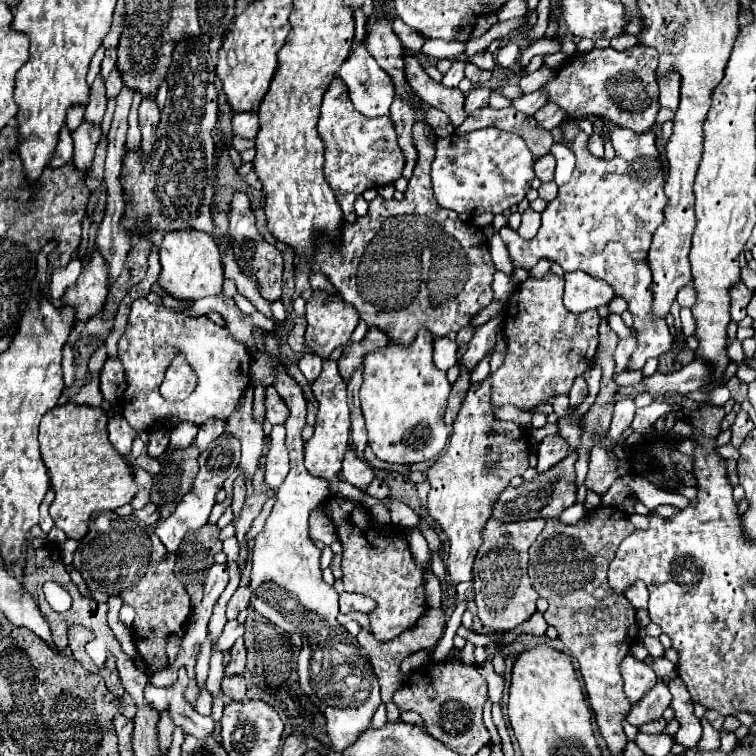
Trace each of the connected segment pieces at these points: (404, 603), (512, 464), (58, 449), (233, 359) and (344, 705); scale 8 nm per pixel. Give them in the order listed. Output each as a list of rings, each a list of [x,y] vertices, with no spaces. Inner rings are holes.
[[[329,497],[325,501],[325,507],[327,515],[337,527],[337,537],[343,543],[341,571],[345,591],[363,593],[377,603],[377,607],[369,611],[369,623],[375,639],[389,641],[401,635],[405,629],[417,623],[423,611],[427,611],[423,593],[423,569],[415,565],[405,541],[385,539],[383,535],[379,535],[379,529],[375,527],[375,523],[371,523],[363,505]]]
[[[491,375],[481,383],[471,383],[465,401],[453,423],[453,433],[443,455],[429,467],[431,483],[427,513],[435,527],[447,537],[447,575],[453,585],[471,581],[471,567],[475,551],[479,549],[479,535],[483,523],[491,517],[491,507],[497,495],[509,485],[515,475],[523,475],[529,467],[527,435],[515,423],[499,421],[491,409]],[[499,463],[499,469],[487,465]]]
[[[65,403],[49,409],[39,425],[39,443],[55,491],[49,513],[69,539],[81,539],[87,533],[91,515],[113,511],[133,499],[137,487],[125,457],[107,439],[107,415],[101,407]]]
[[[135,299],[123,337],[119,339],[119,361],[125,367],[127,387],[121,397],[121,415],[135,431],[151,431],[155,419],[193,421],[201,427],[207,419],[227,419],[239,405],[251,377],[251,353],[243,341],[231,337],[225,327],[215,325],[209,317],[185,317],[165,305]],[[181,351],[199,373],[199,385],[185,401],[169,403],[159,395],[159,385],[171,355]]]
[[[279,371],[279,379],[273,383],[273,387],[277,389],[281,399],[289,407],[289,417],[285,421],[285,429],[287,429],[285,445],[287,445],[287,451],[289,451],[291,469],[289,469],[289,475],[285,477],[285,481],[281,483],[281,487],[277,489],[277,501],[273,505],[273,511],[267,518],[263,531],[253,541],[251,581],[249,581],[251,607],[255,611],[259,611],[263,617],[267,617],[271,623],[275,623],[277,627],[281,627],[283,631],[297,633],[303,639],[303,647],[301,647],[301,653],[299,653],[299,659],[297,659],[299,685],[305,691],[305,695],[309,695],[315,701],[315,705],[323,711],[323,715],[327,717],[327,733],[331,737],[331,749],[341,753],[343,747],[353,745],[359,739],[357,735],[361,731],[367,731],[371,727],[371,717],[377,711],[377,707],[381,705],[379,683],[375,679],[375,673],[373,673],[371,661],[367,657],[367,651],[363,651],[363,647],[359,649],[359,641],[355,637],[349,637],[349,631],[343,629],[343,625],[337,621],[337,615],[339,615],[337,597],[339,595],[333,589],[333,585],[327,585],[323,581],[323,577],[321,577],[321,549],[317,549],[315,543],[309,537],[309,513],[311,513],[313,507],[317,507],[321,501],[327,499],[329,491],[327,491],[327,483],[323,483],[323,479],[311,477],[303,467],[303,445],[305,445],[305,441],[301,437],[301,431],[305,427],[305,399],[303,399],[303,393],[291,377],[283,375],[283,371]],[[303,615],[309,615],[307,623],[301,621]]]

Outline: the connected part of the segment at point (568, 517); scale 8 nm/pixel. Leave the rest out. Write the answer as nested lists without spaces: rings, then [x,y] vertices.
[[[575,503],[575,505],[571,505],[561,517],[559,517],[559,521],[561,523],[565,523],[565,525],[577,525],[579,523],[579,519],[585,515],[585,511],[583,511],[583,505],[581,503]]]

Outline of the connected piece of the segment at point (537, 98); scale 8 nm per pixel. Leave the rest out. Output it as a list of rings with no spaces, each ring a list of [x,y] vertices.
[[[535,91],[535,93],[527,93],[527,95],[521,95],[521,97],[513,99],[511,107],[525,113],[527,117],[533,117],[533,113],[537,109],[541,109],[545,103],[547,103],[547,95],[543,95],[543,91]]]

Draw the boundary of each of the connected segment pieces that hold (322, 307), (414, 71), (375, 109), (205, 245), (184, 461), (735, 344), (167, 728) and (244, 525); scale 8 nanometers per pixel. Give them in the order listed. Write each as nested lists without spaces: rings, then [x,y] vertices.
[[[319,289],[313,291],[311,299],[307,301],[305,319],[305,343],[323,359],[327,359],[337,347],[345,347],[359,323],[355,307],[347,305],[339,297],[329,297]]]
[[[405,55],[403,61],[405,61],[405,79],[407,79],[409,87],[425,103],[429,103],[431,107],[437,107],[443,113],[447,113],[449,119],[451,119],[451,123],[453,123],[453,127],[457,127],[459,123],[463,123],[463,119],[467,117],[465,111],[463,111],[463,101],[465,101],[463,91],[461,89],[451,89],[451,87],[445,87],[443,83],[433,81],[425,73],[423,65],[419,63],[419,57]]]
[[[355,43],[349,57],[339,69],[339,77],[349,87],[349,97],[365,117],[389,115],[391,99],[395,97],[395,85],[391,77],[375,63],[363,43]]]
[[[169,231],[165,233],[159,249],[161,259],[161,275],[159,285],[173,299],[201,299],[207,295],[223,293],[223,265],[217,243],[201,231]]]
[[[189,445],[187,449],[173,451],[169,461],[161,465],[161,471],[153,477],[151,501],[159,509],[159,521],[169,517],[177,503],[191,491],[193,479],[199,471],[197,467],[199,451]]]
[[[737,338],[730,342],[729,346],[727,347],[727,353],[730,360],[736,363],[742,362],[746,357],[741,341],[739,341]]]
[[[163,711],[159,717],[159,723],[157,723],[157,737],[159,737],[159,751],[161,753],[167,753],[171,747],[173,729],[175,729],[175,725],[173,725],[171,717],[167,715],[167,711]]]
[[[275,491],[261,493],[261,495],[249,493],[247,499],[245,499],[245,505],[243,505],[243,509],[241,509],[241,517],[239,517],[237,525],[235,525],[235,529],[237,529],[237,539],[239,539],[239,545],[241,545],[241,557],[239,557],[239,565],[241,565],[241,567],[245,565],[245,557],[247,557],[247,539],[245,539],[245,533],[247,533],[247,529],[251,527],[253,519],[259,515],[263,503],[265,503],[271,495],[275,495]]]

